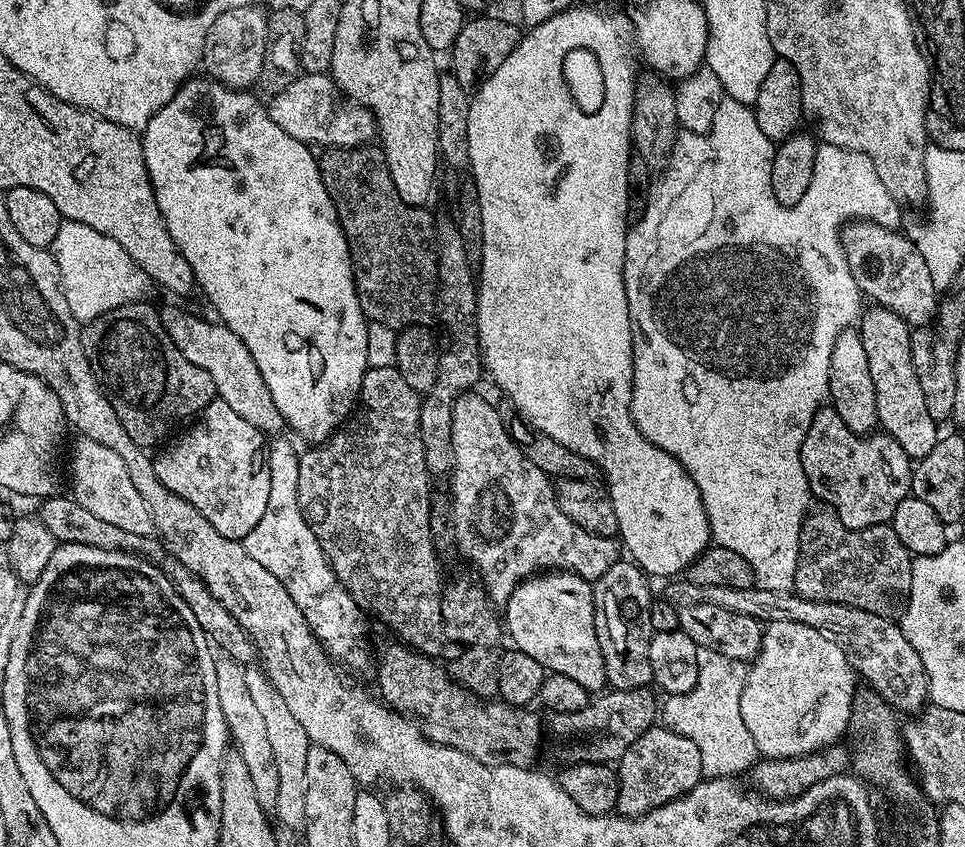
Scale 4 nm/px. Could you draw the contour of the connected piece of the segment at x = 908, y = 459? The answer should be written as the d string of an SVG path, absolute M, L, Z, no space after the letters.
M822 406L814 414L810 422L810 430L802 442L800 455L805 458L811 458L812 455L820 456L823 452L848 452L848 460L836 460L832 468L824 468L820 472L820 492L818 488L818 500L821 505L829 508L835 508L838 518L848 528L869 528L879 524L887 524L892 519L894 510L898 502L902 502L912 491L912 470L914 461L911 456L894 442L886 434L861 434L852 432L842 418L830 406Z

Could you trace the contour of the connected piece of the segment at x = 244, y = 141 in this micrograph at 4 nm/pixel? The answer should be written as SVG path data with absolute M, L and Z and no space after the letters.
M189 78L177 90L174 98L150 118L150 122L142 130L142 143L146 170L150 174L150 182L154 190L154 198L158 202L158 210L162 210L162 218L166 222L166 230L170 230L170 238L174 238L174 246L190 262L190 270L196 279L196 288L204 291L206 299L212 303L215 315L242 342L246 342L246 350L250 350L250 358L254 358L258 370L266 386L270 386L270 394L274 398L274 406L278 406L278 414L282 414L285 425L293 428L309 445L323 444L332 437L337 428L352 415L362 386L362 378L369 366L366 362L366 330L368 320L362 306L358 302L356 283L352 277L352 259L348 243L344 237L344 228L336 213L330 194L326 194L326 186L322 182L320 166L314 155L310 154L307 144L298 142L298 138L290 138L274 118L270 118L267 107L253 93L239 88L228 88L211 78L196 80Z

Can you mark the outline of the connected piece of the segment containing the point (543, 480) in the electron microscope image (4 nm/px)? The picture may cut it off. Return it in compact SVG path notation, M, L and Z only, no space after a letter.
M469 390L463 392L454 402L454 426L452 427L452 471L450 473L450 481L452 480L452 505L448 508L448 520L452 523L452 540L456 543L456 548L476 567L479 583L484 585L486 594L491 598L492 603L497 606L503 606L508 603L510 594L514 594L514 590L519 586L521 580L528 579L529 576L535 576L543 573L545 570L563 570L578 574L583 580L594 582L598 578L602 578L602 574L606 574L606 570L610 570L610 566L614 566L622 559L622 548L615 539L595 536L586 530L582 530L582 526L578 526L574 522L570 522L570 518L566 518L566 514L562 514L562 510L556 501L556 490L554 487L553 477L546 475L542 470L538 470L538 466L534 466L534 462L530 462L530 458L526 458L526 454L522 454L522 450L518 450L518 446L512 440L512 435L508 433L508 425L505 417L500 417L496 413L496 408L484 396L479 396L479 391Z

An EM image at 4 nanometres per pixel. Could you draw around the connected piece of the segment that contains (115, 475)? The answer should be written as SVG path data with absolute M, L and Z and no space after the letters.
M83 438L77 441L72 448L72 499L86 506L90 514L103 518L122 530L130 530L130 534L153 535L152 515L130 478L130 470L126 470L126 462L122 462L114 450L102 446L102 442Z

